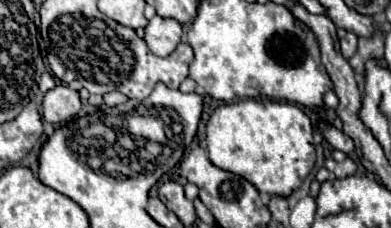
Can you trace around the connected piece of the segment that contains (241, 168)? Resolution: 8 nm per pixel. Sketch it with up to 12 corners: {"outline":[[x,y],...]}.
{"outline":[[240,100],[206,124],[210,162],[288,198],[316,162],[290,102]]}

